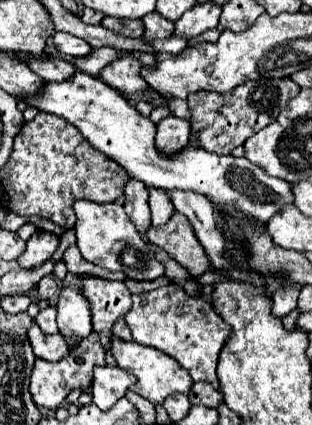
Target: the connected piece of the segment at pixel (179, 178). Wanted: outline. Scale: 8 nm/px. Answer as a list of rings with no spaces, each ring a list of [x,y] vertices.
[[[77,70],[75,76],[69,80],[45,82],[37,94],[25,96],[23,102],[41,112],[61,116],[73,126],[77,126],[93,148],[115,160],[135,180],[141,180],[147,186],[161,190],[193,190],[197,194],[207,196],[211,202],[219,206],[231,204],[237,210],[259,218],[261,222],[269,222],[273,214],[277,214],[285,204],[293,202],[289,182],[267,176],[247,158],[219,156],[203,148],[191,146],[187,146],[183,152],[175,156],[161,156],[155,150],[155,124],[149,118],[141,116],[119,92],[107,86],[101,78],[93,78]]]

